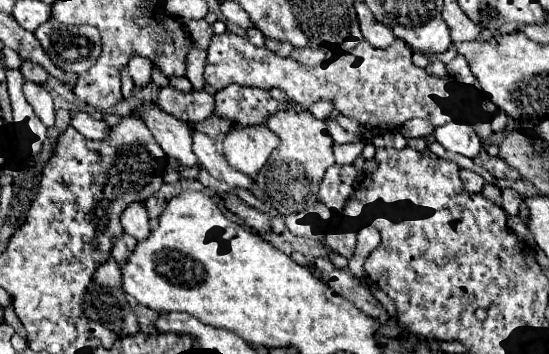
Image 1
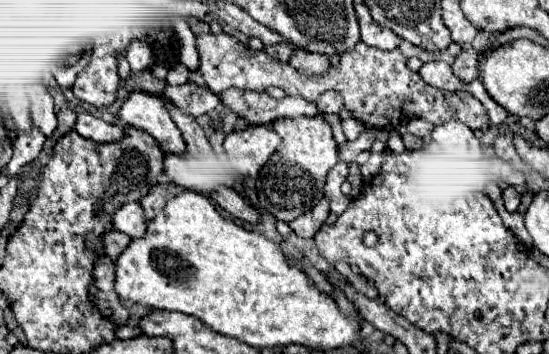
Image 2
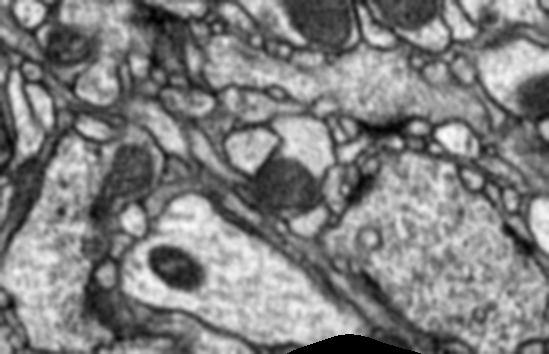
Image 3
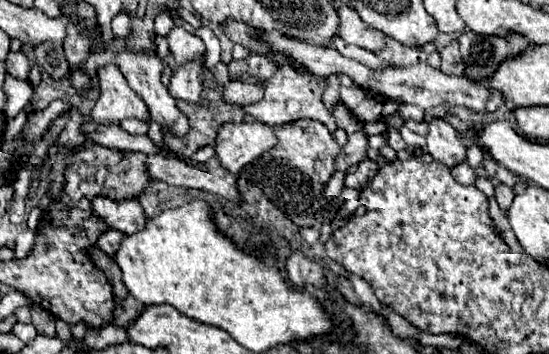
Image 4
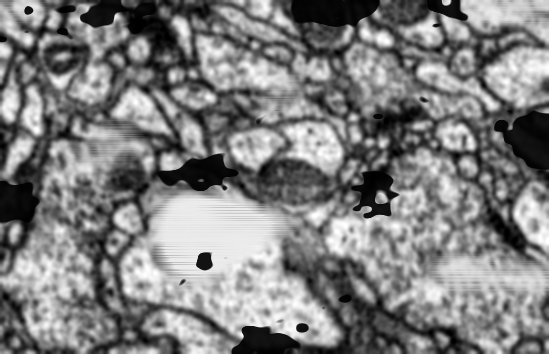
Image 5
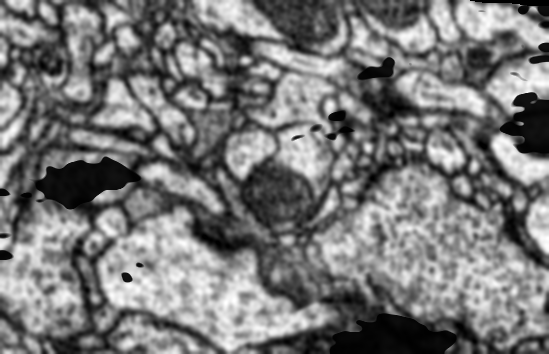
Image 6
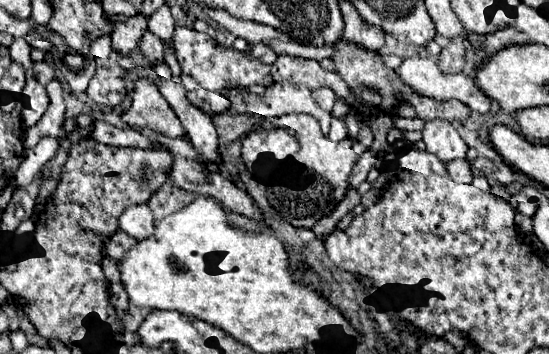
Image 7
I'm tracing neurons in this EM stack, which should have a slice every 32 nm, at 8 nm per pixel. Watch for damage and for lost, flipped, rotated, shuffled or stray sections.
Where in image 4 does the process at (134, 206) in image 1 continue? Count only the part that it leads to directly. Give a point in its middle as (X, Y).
(129, 216)

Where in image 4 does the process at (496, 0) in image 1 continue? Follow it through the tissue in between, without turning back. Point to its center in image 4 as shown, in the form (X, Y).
(490, 15)

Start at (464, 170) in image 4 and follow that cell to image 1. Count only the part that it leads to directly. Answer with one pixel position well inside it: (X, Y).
(473, 183)

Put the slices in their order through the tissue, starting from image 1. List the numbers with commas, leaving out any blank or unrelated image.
1, 3, 2, 5, 7, 6, 4

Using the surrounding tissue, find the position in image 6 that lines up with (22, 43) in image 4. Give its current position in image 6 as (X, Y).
(22, 50)

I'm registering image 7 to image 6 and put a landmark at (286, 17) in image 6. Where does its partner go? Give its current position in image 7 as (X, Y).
(278, 0)

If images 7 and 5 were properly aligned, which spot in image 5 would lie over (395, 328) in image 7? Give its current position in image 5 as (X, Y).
(378, 328)

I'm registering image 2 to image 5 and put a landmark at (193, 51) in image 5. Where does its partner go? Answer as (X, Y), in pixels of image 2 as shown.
(192, 51)

